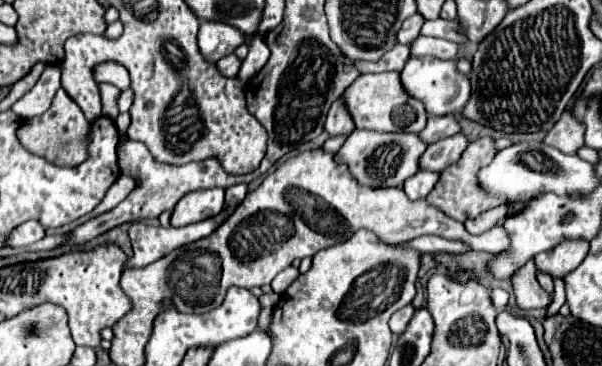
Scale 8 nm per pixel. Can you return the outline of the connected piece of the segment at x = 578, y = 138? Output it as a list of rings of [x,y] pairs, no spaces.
[[[572,102],[564,110],[562,118],[546,134],[544,144],[554,146],[564,154],[578,154],[578,150],[584,146],[584,132],[586,132],[586,126],[574,118],[574,102]]]

